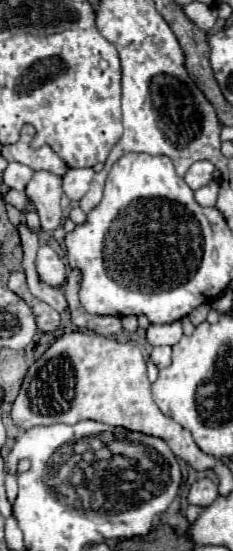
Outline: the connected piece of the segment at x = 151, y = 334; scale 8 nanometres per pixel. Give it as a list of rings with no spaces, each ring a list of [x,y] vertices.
[[[172,322],[172,324],[150,324],[146,330],[146,340],[152,346],[174,346],[178,340],[182,338],[182,326],[180,322]]]

